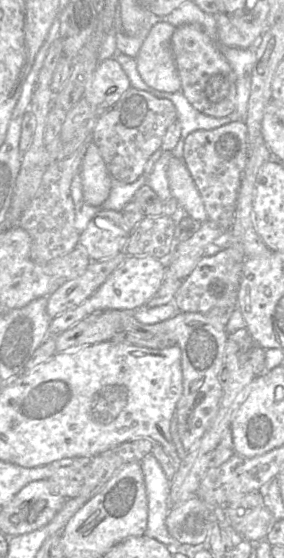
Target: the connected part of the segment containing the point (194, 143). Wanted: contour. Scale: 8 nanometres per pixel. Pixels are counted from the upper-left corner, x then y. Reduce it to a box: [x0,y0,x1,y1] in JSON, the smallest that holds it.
[183,121,248,230]

